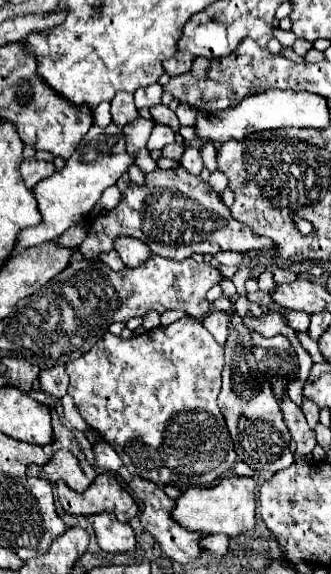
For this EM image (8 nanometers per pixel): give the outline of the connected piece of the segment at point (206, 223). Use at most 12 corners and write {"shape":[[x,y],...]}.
{"shape":[[182,166],[130,182],[90,220],[86,260],[120,236],[154,254],[272,250]]}

